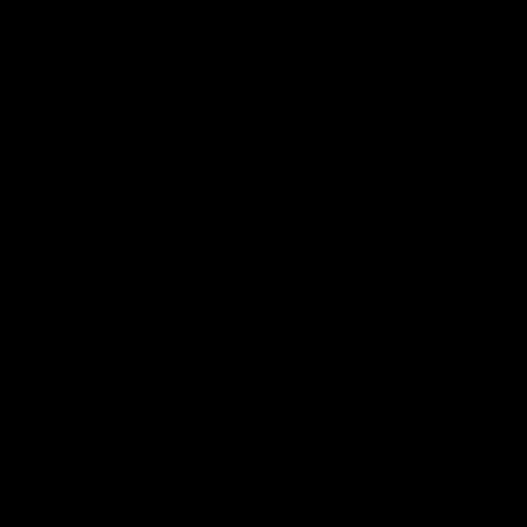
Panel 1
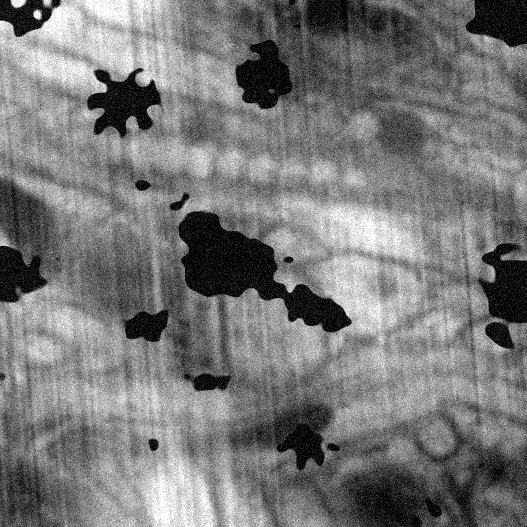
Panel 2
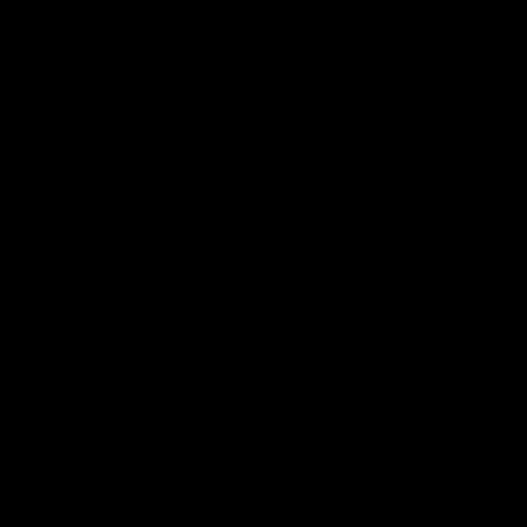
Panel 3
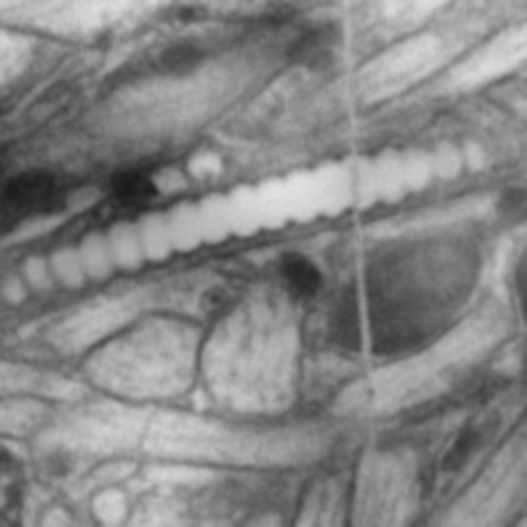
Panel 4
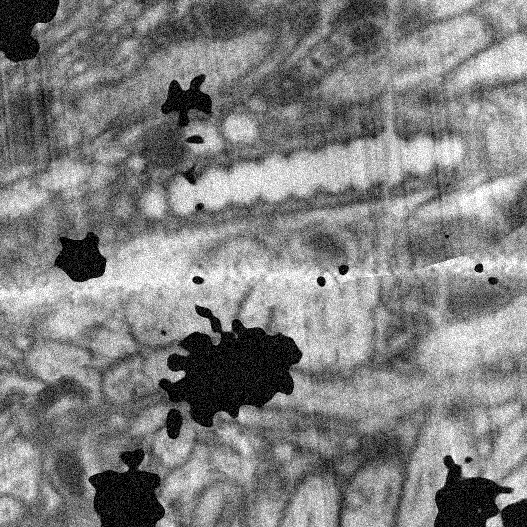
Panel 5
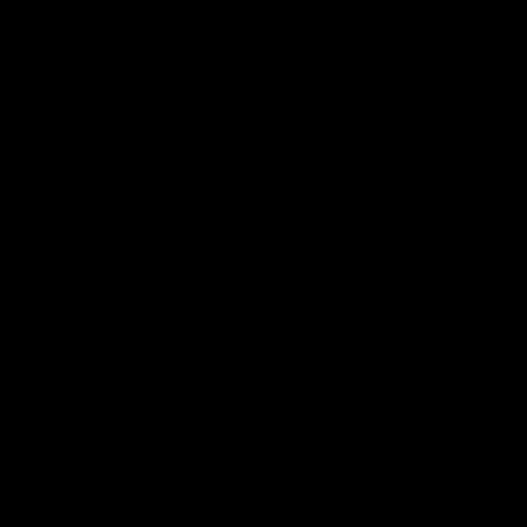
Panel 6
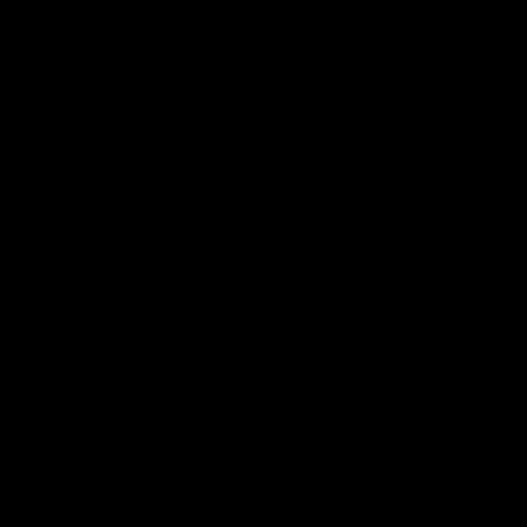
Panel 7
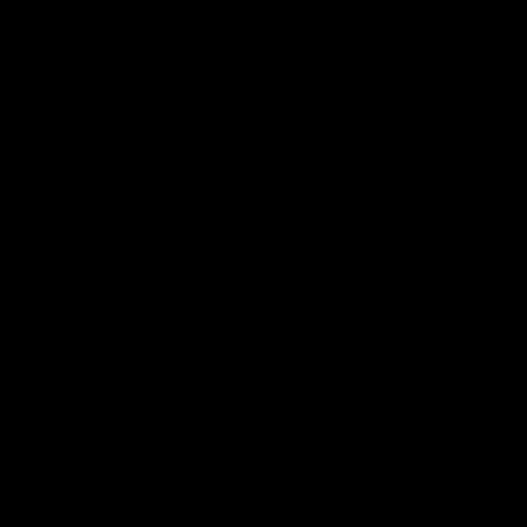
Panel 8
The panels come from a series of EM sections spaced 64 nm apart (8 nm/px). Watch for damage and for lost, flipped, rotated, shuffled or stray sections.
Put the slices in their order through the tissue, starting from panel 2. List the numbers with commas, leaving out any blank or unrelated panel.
2, 5, 4

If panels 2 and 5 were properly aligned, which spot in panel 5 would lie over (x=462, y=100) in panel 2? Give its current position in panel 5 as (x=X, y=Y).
(x=100, y=117)

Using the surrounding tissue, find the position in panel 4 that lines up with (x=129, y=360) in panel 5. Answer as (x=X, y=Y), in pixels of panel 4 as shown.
(x=60, y=429)

